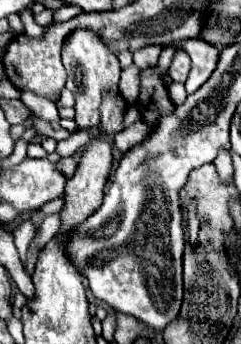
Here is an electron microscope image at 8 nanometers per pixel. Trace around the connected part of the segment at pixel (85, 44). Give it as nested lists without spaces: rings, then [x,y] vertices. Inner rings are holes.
[[[75,30],[65,38],[63,46],[63,66],[67,70],[67,88],[75,94],[75,122],[79,128],[89,128],[99,124],[99,106],[103,92],[117,92],[119,90],[119,60],[117,56],[93,34],[91,30]]]

